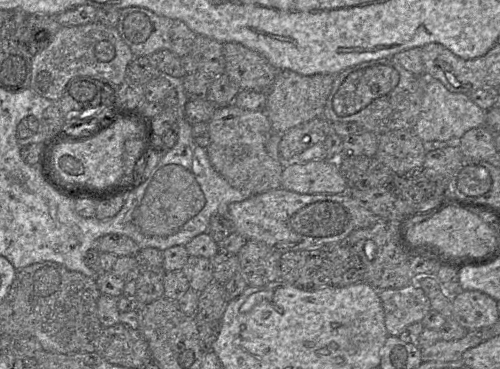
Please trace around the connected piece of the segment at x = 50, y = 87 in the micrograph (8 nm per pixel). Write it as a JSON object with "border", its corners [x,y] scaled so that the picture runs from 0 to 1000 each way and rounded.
{"border":[[[198,57],[158,68],[124,68],[98,119],[62,152],[60,238],[84,263],[114,276],[134,228],[150,209],[196,211],[236,236],[254,217],[254,184],[268,154],[264,136],[242,100],[232,70],[214,70]]]}

